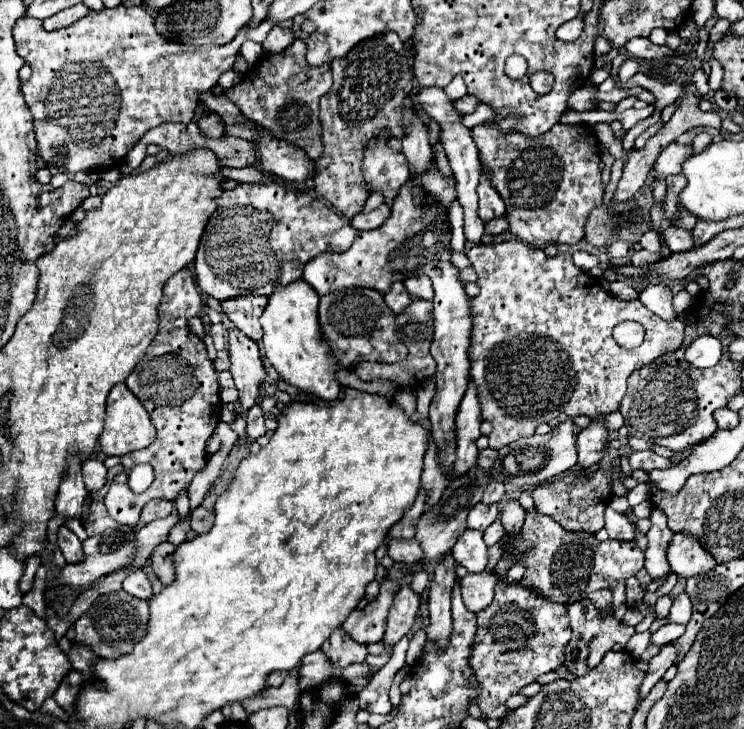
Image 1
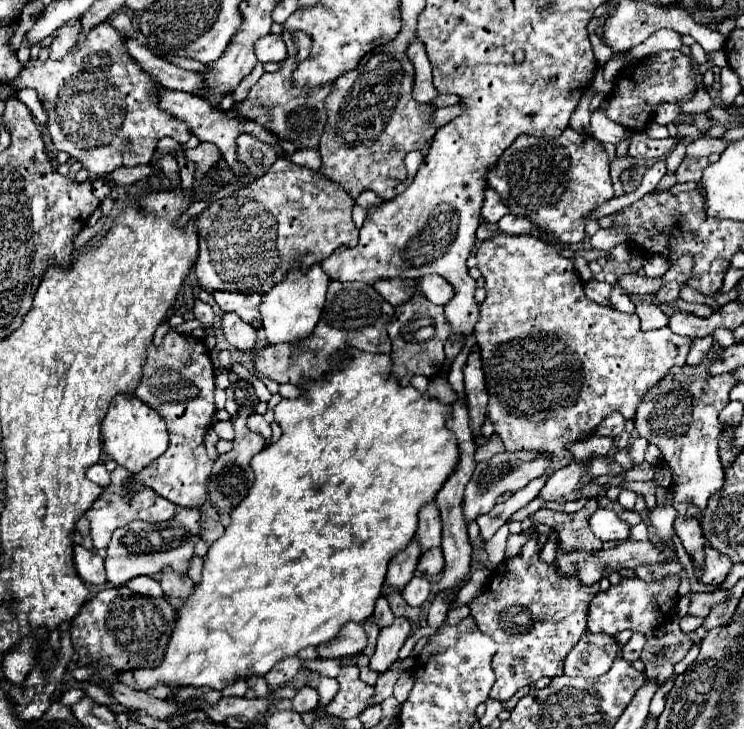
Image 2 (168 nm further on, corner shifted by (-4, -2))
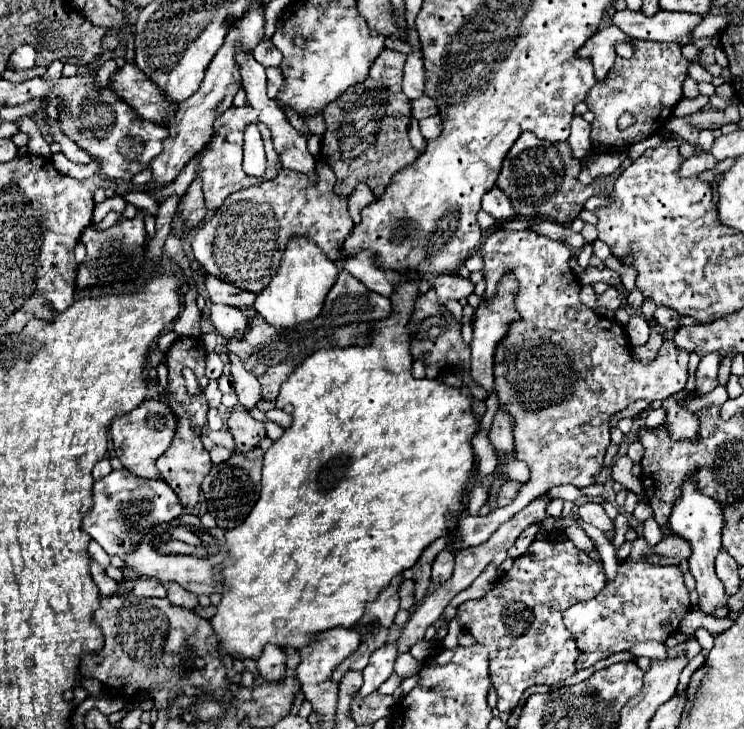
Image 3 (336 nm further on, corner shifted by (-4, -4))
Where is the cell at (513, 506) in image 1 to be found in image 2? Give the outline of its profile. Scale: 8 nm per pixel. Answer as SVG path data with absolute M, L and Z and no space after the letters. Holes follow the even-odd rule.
M536 534L530 536L518 556L506 558L492 570L488 588L470 602L470 616L476 626L498 646L492 660L496 682L490 698L506 702L520 688L544 676L562 676L568 652L586 632L586 610L598 590L598 582L596 586L580 586L576 578L556 574L556 564L542 562Z

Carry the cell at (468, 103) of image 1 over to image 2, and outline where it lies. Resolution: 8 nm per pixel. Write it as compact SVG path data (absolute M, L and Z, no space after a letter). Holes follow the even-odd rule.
M454 104L454 106L446 106L446 108L436 108L434 114L432 114L432 124L436 128L442 128L450 120L454 120L456 114L462 114L462 112L464 112L464 106L462 104Z

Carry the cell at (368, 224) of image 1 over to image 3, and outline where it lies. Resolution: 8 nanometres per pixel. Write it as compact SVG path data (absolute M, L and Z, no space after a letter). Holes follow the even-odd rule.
M358 184L354 188L354 192L350 194L350 204L348 204L348 212L350 212L350 218L354 220L354 224L360 224L360 210L364 206L368 206L372 198L374 198L374 194L366 184Z

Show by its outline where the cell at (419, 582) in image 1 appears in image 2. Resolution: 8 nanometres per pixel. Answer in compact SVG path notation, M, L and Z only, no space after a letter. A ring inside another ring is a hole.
M412 578L406 588L402 590L402 598L410 604L410 606L422 606L424 600L430 594L430 584L426 578Z

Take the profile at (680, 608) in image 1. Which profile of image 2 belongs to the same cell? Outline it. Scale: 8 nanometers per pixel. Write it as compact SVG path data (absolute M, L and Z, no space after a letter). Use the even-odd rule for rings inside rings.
M728 590L694 592L694 594L692 594L692 602L690 602L690 610L688 610L688 614L706 618L708 610L712 610L712 606L716 606L716 604L724 602L724 598L728 598Z

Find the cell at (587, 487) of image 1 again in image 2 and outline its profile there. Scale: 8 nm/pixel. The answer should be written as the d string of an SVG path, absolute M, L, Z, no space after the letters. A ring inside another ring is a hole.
M590 498L586 506L574 514L564 514L564 512L552 512L546 508L540 508L532 522L550 526L554 532L560 534L562 548L564 550L588 550L590 554L596 554L596 550L602 550L602 540L598 540L588 524L590 514L598 508L598 502Z

